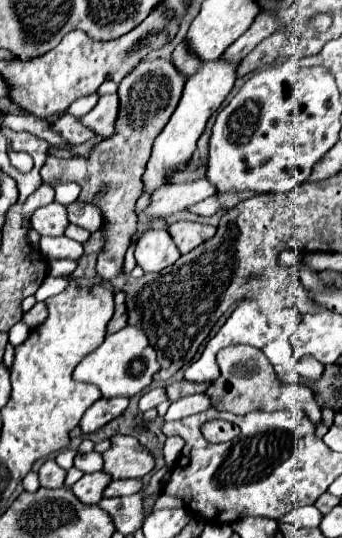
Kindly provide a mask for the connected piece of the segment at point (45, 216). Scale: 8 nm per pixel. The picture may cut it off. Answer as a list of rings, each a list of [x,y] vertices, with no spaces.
[[[51,203],[47,207],[37,209],[31,215],[31,223],[33,223],[33,227],[41,235],[51,235],[51,237],[63,235],[65,229],[67,229],[67,225],[69,225],[67,209],[63,205],[59,205],[59,203]]]

